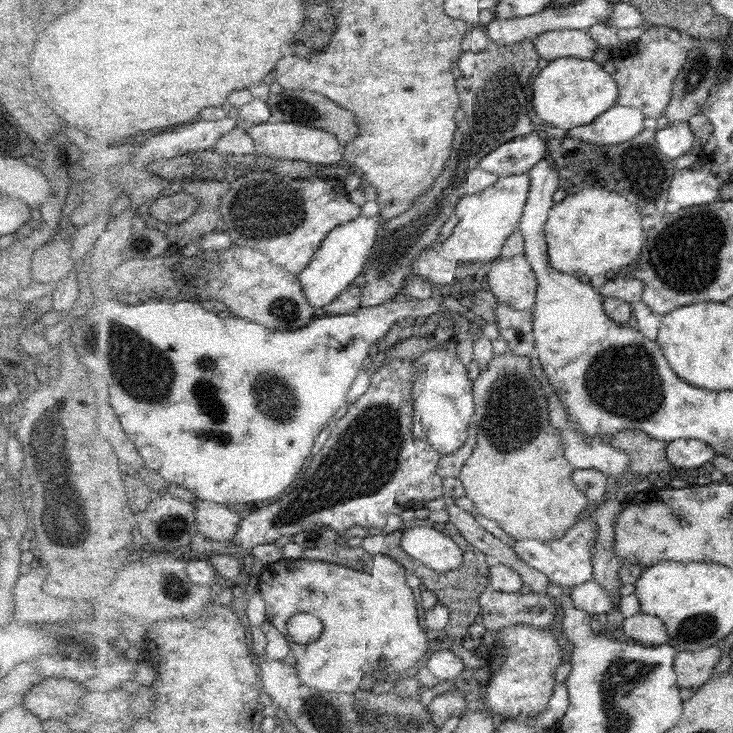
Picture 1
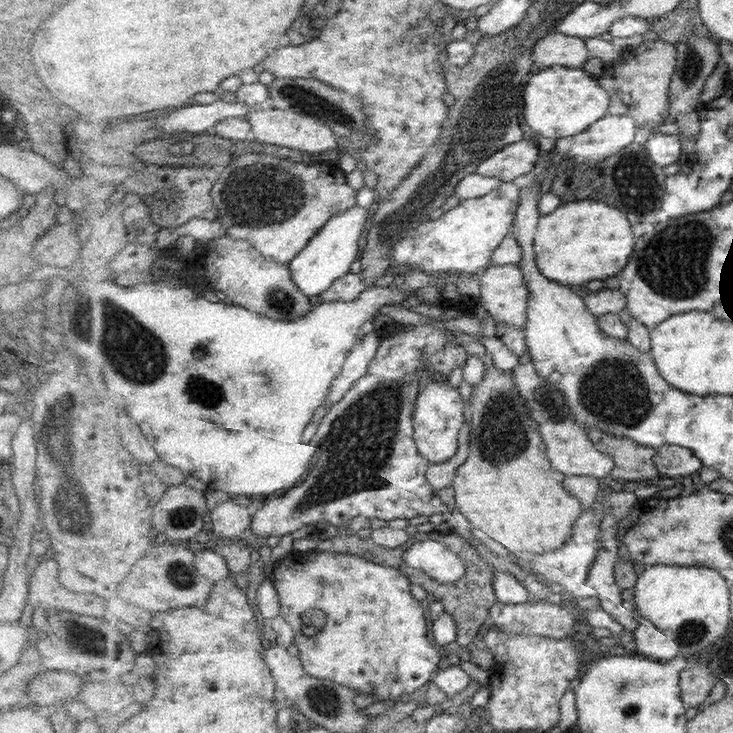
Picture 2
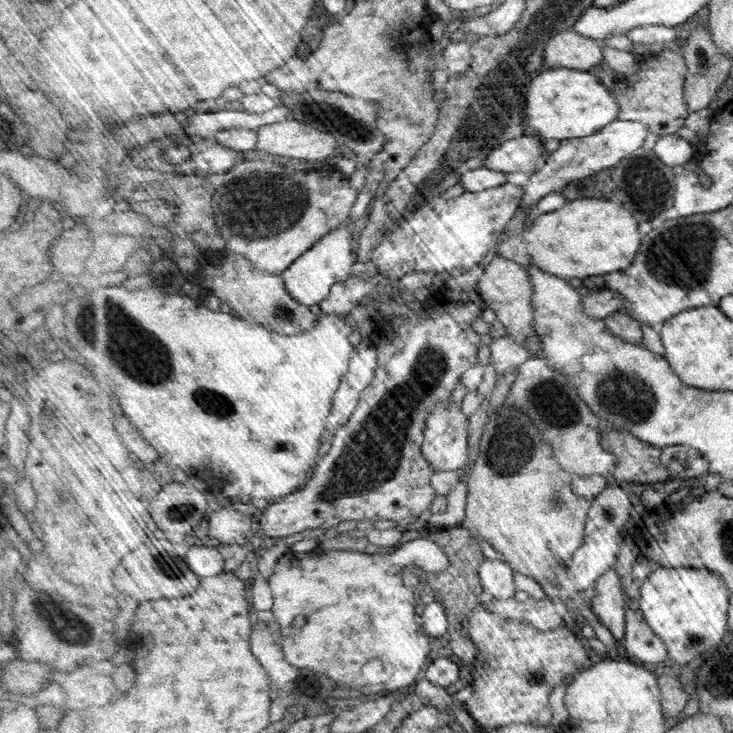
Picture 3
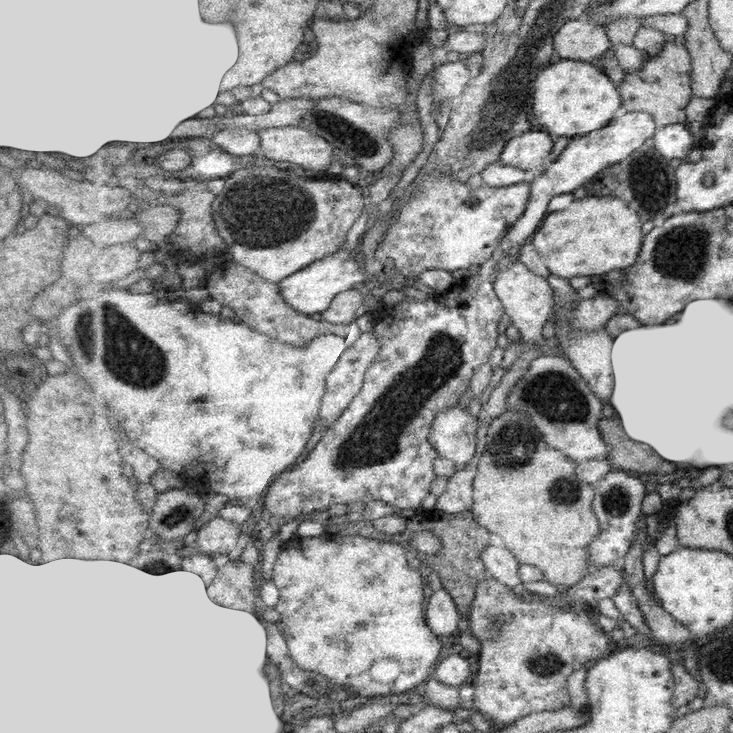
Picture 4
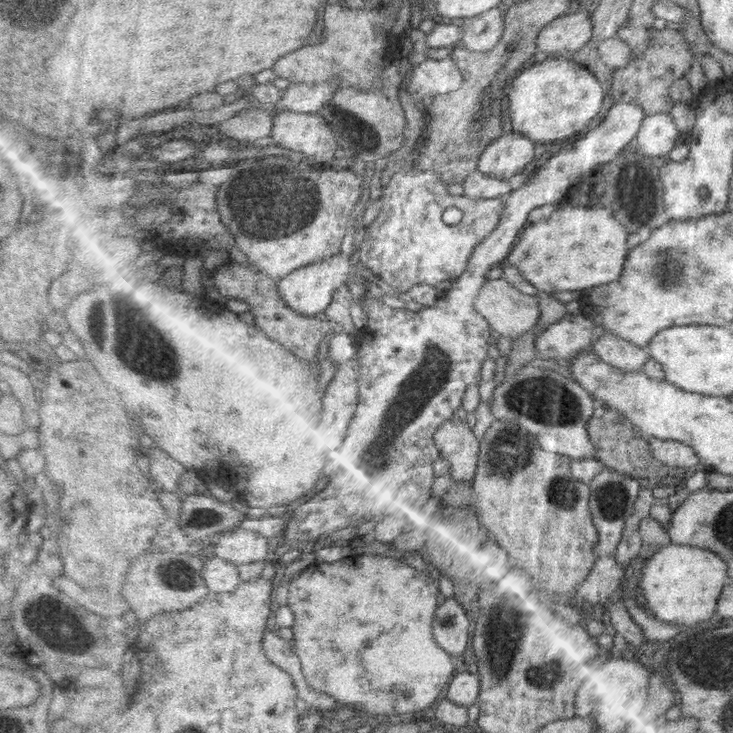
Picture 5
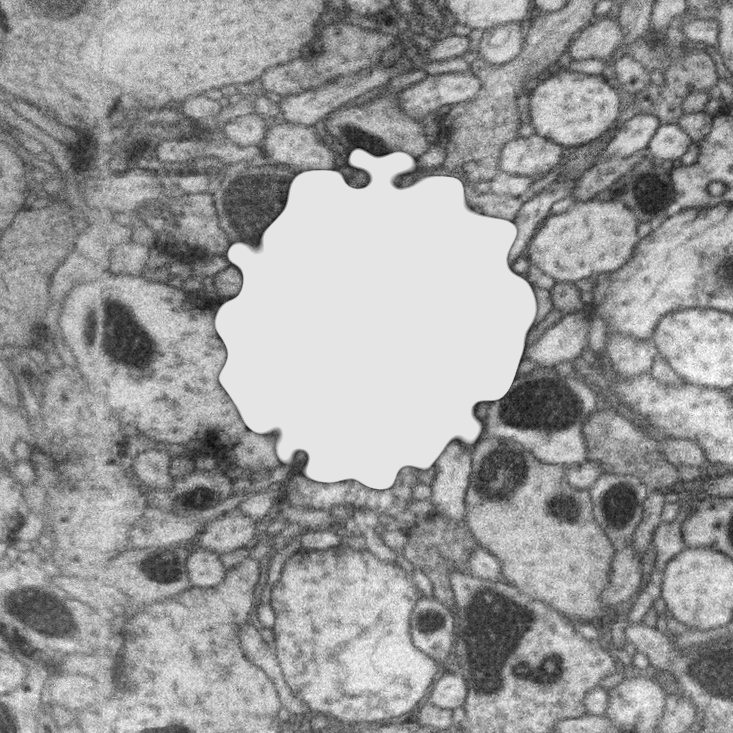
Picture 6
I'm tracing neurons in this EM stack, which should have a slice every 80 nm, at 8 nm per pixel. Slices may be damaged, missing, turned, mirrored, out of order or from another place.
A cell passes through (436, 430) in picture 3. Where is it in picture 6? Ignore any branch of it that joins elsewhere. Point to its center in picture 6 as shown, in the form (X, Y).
(454, 465)

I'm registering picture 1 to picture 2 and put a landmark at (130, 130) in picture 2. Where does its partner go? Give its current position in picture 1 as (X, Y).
(137, 145)

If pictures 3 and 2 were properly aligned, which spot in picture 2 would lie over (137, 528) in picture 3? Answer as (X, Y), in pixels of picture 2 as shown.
(145, 536)

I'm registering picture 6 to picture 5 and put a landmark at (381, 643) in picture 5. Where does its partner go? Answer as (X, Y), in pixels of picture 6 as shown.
(361, 647)

